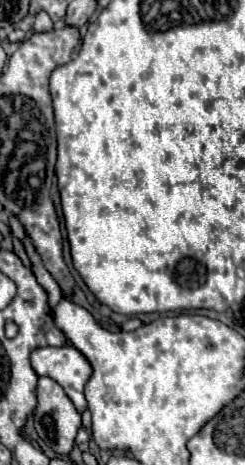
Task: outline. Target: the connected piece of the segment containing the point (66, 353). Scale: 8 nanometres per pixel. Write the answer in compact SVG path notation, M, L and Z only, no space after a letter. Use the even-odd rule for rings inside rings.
M75 347L35 349L31 353L31 367L39 377L51 377L57 381L79 413L85 409L83 387L91 377L91 365Z

